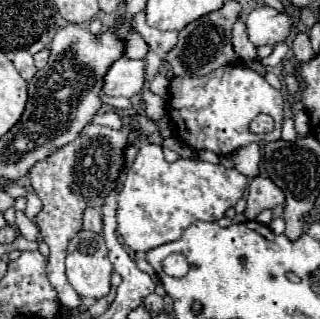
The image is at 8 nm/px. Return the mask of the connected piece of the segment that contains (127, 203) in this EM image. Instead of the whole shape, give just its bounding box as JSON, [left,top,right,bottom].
[118,142,248,252]

